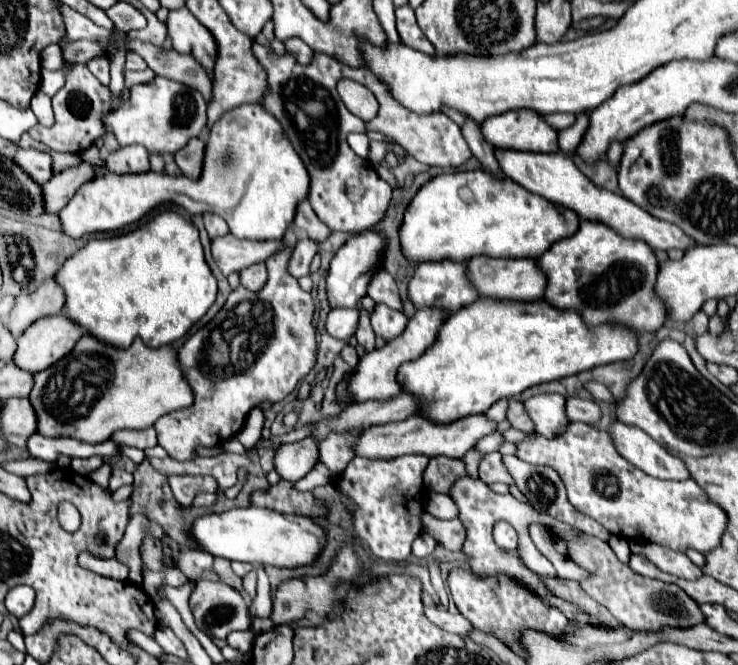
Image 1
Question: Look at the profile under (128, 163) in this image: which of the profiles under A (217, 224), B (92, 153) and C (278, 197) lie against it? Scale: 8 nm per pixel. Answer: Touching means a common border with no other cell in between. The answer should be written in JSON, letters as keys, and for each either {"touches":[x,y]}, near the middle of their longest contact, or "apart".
{"A":"apart","B":{"touches":[104,160]},"C":{"touches":[127,173]}}

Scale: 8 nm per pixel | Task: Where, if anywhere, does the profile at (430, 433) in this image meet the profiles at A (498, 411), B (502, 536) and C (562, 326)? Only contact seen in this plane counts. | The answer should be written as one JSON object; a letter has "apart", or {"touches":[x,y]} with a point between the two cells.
{"A":{"touches":[490,418]},"B":"apart","C":{"touches":[448,422]}}

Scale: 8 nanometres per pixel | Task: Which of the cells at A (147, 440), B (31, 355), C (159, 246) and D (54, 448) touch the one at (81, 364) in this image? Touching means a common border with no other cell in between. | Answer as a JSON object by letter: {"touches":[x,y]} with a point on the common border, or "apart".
{"A":{"touches":[130,429]},"B":{"touches":[61,357]},"C":{"touches":[129,345]},"D":{"touches":[71,437]}}

